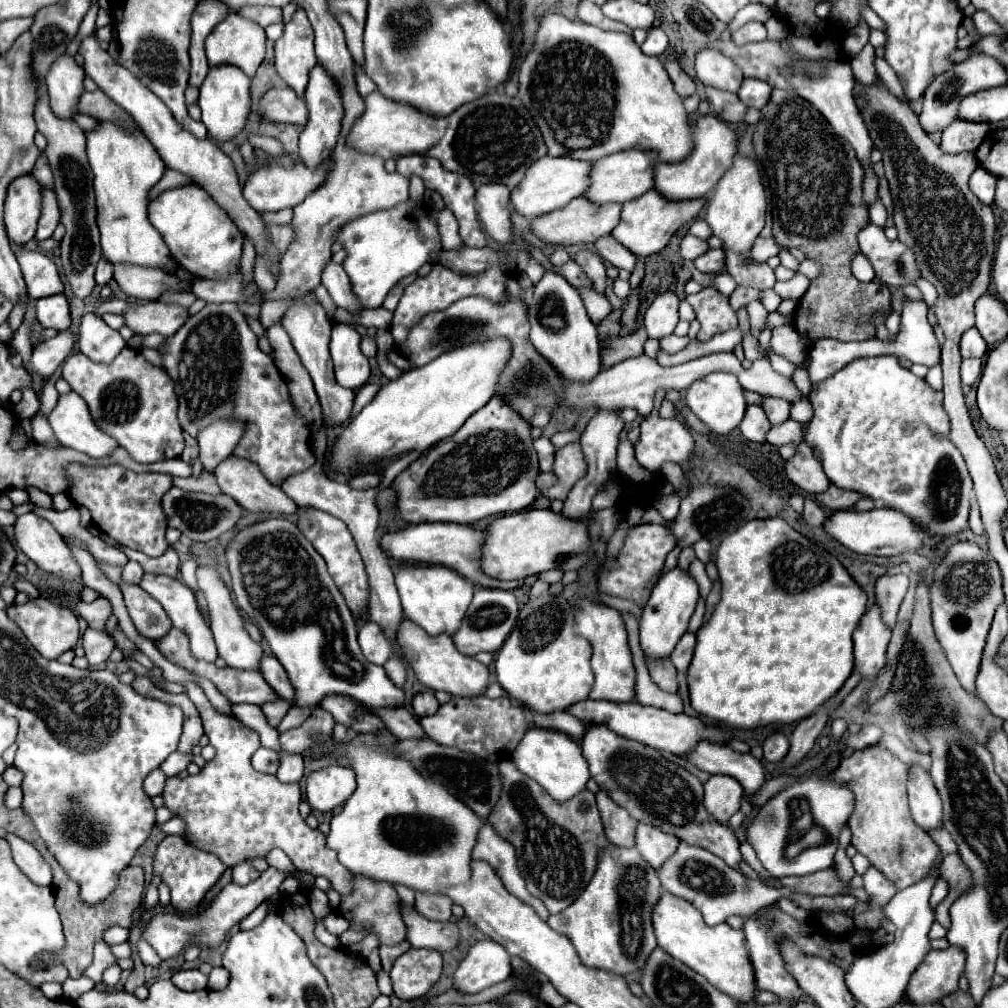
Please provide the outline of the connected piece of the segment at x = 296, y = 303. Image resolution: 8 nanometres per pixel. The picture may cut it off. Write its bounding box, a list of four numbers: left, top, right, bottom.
[283,292,355,428]

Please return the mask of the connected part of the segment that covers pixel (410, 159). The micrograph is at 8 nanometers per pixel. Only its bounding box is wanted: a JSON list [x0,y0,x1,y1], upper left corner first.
[397,154,487,248]

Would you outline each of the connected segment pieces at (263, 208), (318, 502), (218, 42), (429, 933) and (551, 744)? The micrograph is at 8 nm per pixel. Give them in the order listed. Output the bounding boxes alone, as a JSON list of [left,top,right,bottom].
[[243,160,333,212],[281,427,422,642],[205,12,265,78],[399,904,459,952],[511,728,591,804]]

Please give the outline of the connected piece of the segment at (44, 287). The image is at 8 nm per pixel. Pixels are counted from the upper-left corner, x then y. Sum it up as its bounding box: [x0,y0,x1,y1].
[15,250,63,300]

